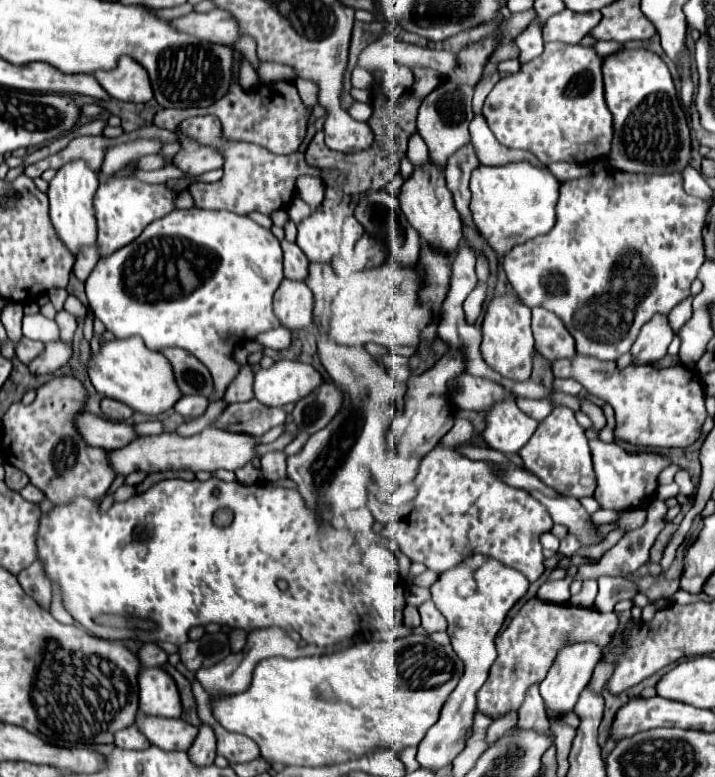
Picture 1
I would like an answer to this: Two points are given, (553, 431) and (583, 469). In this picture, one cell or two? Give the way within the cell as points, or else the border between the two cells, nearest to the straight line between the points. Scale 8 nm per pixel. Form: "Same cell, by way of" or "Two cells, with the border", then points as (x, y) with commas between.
Same cell, by way of (556, 425), (573, 429), (583, 458)

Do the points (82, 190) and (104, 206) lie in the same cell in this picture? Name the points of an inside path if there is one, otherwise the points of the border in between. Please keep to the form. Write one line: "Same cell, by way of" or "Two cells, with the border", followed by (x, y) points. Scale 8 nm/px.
Two cells, with the border (75, 257), (79, 254), (81, 248), (97, 246), (98, 226), (96, 213), (94, 213), (94, 195), (100, 183)

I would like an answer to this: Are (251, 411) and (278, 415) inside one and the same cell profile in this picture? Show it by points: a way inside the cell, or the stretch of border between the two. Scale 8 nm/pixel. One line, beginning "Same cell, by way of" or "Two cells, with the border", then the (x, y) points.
Same cell, by way of (264, 416)

